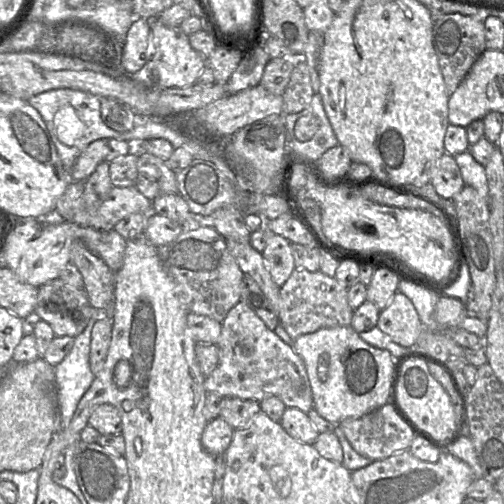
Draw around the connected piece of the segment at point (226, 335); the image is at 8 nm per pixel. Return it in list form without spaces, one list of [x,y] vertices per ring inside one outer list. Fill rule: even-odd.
[[[243,301],[235,305],[222,322],[217,342],[219,362],[204,381],[207,392],[218,393],[224,398],[238,397],[261,402],[275,396],[286,407],[294,407],[306,414],[313,408],[310,381],[302,358],[286,344]]]

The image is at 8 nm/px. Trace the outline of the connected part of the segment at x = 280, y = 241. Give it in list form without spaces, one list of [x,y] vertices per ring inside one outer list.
[[[275,234],[269,239],[262,255],[274,282],[282,287],[297,268],[291,242]]]

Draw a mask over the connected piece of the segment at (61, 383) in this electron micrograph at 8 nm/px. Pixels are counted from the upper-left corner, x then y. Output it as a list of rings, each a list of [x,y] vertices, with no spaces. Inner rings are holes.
[[[93,307],[88,325],[81,334],[74,337],[75,341],[71,351],[58,365],[54,366],[61,427],[66,427],[69,424],[79,401],[95,379],[95,375],[92,373],[89,364],[91,332],[96,321],[105,316],[107,316],[106,311],[101,309],[96,310],[96,308]]]

